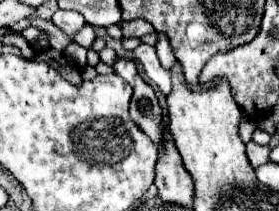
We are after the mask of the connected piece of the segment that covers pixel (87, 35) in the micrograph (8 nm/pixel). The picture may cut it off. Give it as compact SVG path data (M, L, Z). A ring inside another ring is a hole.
M85 23L85 25L79 29L79 33L75 33L75 37L73 37L73 43L83 45L85 49L89 49L93 41L95 41L95 29L93 29L93 25L87 25L87 23Z

